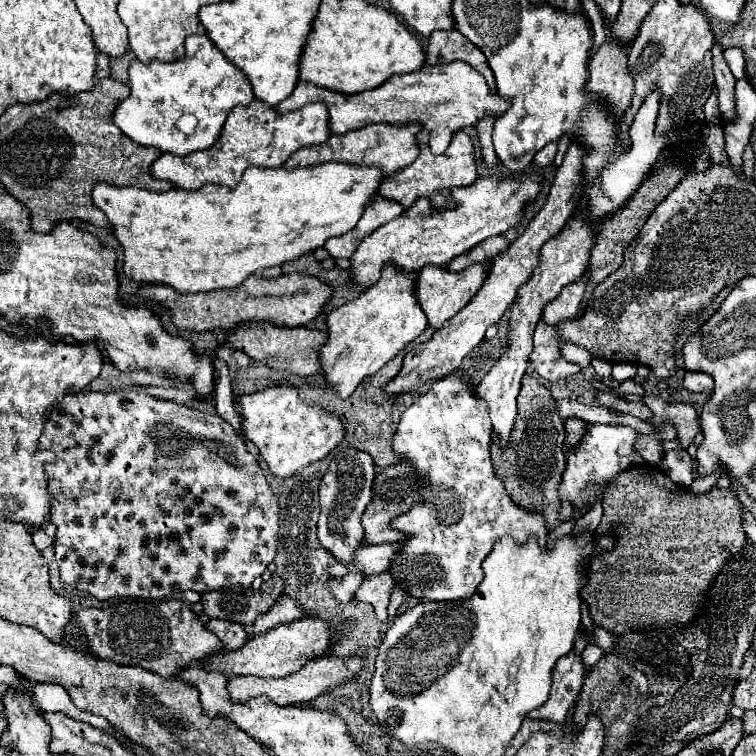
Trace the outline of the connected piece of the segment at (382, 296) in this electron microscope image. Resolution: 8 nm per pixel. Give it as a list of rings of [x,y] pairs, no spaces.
[[[386,263],[376,285],[368,287],[364,293],[344,303],[342,307],[336,307],[326,317],[328,343],[320,349],[324,371],[322,375],[326,383],[336,393],[340,393],[342,399],[350,397],[362,379],[374,375],[398,351],[402,351],[410,341],[426,331],[428,319],[414,295],[416,279],[416,271],[398,271],[394,263]]]

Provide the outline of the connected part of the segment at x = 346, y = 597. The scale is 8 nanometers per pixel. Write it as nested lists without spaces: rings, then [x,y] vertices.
[[[350,567],[350,573],[344,575],[342,579],[328,579],[328,591],[330,591],[330,595],[336,597],[338,603],[344,605],[344,603],[352,601],[352,595],[360,587],[360,583],[362,583],[362,573],[354,567]]]

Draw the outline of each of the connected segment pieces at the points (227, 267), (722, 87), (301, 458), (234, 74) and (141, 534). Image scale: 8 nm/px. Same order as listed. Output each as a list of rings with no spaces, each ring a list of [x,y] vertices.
[[[330,161],[298,169],[250,167],[244,171],[234,189],[206,185],[198,191],[170,189],[164,193],[154,193],[148,189],[118,189],[108,183],[98,183],[92,191],[92,199],[94,205],[106,213],[114,227],[116,239],[124,247],[124,273],[130,279],[140,283],[172,285],[182,293],[198,293],[234,289],[260,269],[294,261],[324,247],[326,239],[352,231],[364,209],[378,195],[380,181],[382,169],[376,165],[362,167],[344,161]]]
[[[714,45],[712,49],[712,57],[714,57],[714,77],[716,77],[716,89],[718,89],[718,109],[722,119],[732,123],[736,119],[736,103],[734,103],[736,79],[728,69],[728,63],[718,45]]]
[[[272,385],[264,391],[256,391],[242,397],[242,427],[248,439],[258,447],[260,455],[268,463],[268,469],[278,479],[286,479],[298,473],[302,467],[324,459],[332,449],[336,449],[346,427],[342,419],[320,405],[308,405],[300,399],[294,385]]]
[[[190,35],[186,39],[186,55],[174,63],[152,61],[148,65],[132,61],[130,65],[130,97],[126,97],[116,113],[114,123],[136,143],[156,147],[164,153],[188,155],[208,149],[220,137],[222,125],[236,105],[248,105],[254,99],[250,81],[206,39],[206,35]]]
[[[80,391],[66,395],[50,413],[42,437],[40,449],[50,449],[54,453],[52,463],[44,463],[46,477],[50,481],[52,493],[52,509],[50,521],[58,527],[56,533],[56,563],[60,567],[62,583],[76,587],[80,591],[90,593],[92,597],[106,601],[112,597],[148,597],[148,599],[178,599],[184,591],[192,589],[198,593],[208,593],[222,587],[242,585],[250,587],[256,577],[260,577],[268,563],[276,555],[278,543],[278,499],[272,493],[256,457],[248,453],[242,437],[234,431],[234,427],[224,421],[216,413],[204,413],[186,405],[178,405],[172,401],[150,397],[142,391]]]

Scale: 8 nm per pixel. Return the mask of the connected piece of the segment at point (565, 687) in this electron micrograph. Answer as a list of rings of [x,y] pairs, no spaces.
[[[570,651],[566,657],[558,659],[556,669],[552,673],[552,691],[548,701],[542,707],[530,711],[528,717],[564,723],[578,699],[584,677],[586,677],[586,667],[578,653]]]

